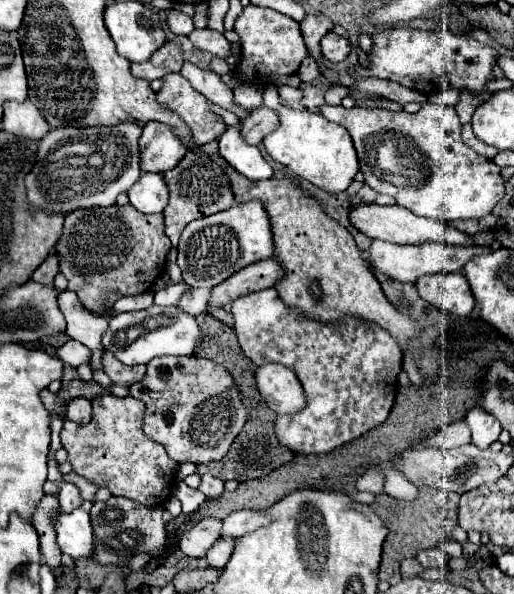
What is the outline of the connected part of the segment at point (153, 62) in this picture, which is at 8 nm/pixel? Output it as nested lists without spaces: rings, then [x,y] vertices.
[[[166,42],[164,48],[156,50],[154,56],[146,62],[140,62],[140,64],[132,64],[130,70],[136,78],[144,78],[144,80],[156,80],[156,78],[162,78],[170,72],[180,72],[182,68],[182,50],[180,46],[172,44],[172,42]]]

